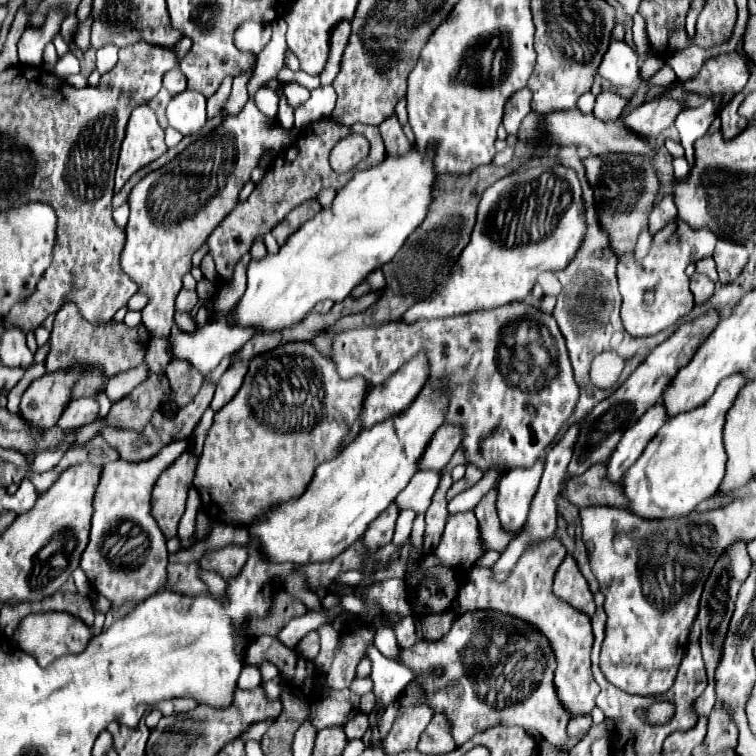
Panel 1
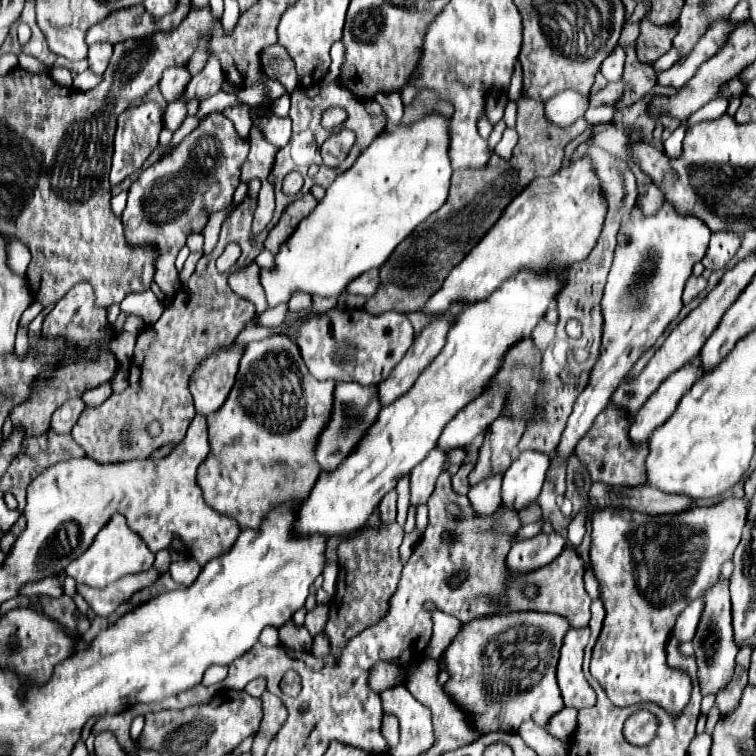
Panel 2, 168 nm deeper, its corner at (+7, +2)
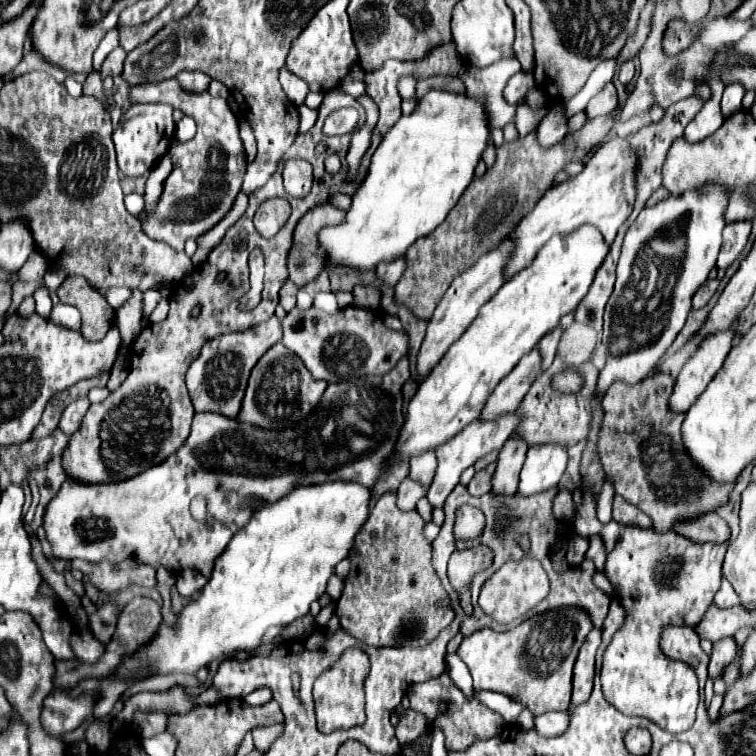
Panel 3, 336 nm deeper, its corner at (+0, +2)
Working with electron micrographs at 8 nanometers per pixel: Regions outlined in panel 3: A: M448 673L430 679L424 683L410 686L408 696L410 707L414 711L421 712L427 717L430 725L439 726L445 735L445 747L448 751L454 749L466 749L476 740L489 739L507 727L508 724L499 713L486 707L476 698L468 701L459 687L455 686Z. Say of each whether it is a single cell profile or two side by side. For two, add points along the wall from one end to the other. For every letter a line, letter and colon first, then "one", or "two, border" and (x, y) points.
A: one

